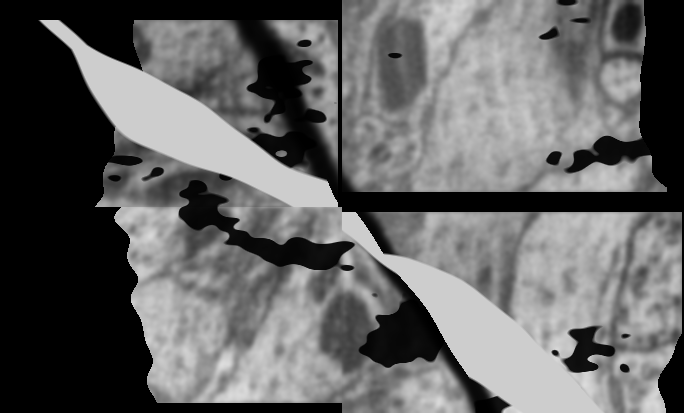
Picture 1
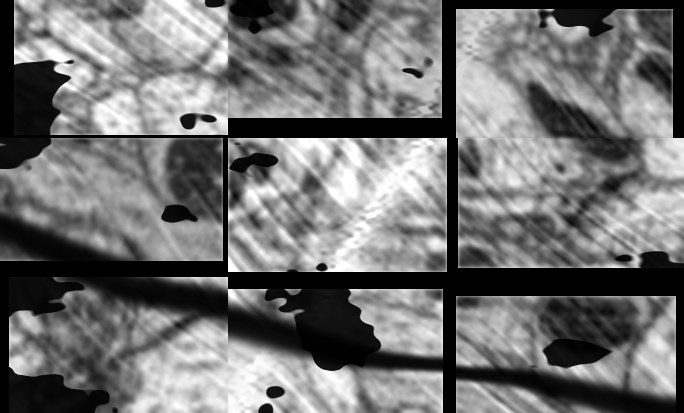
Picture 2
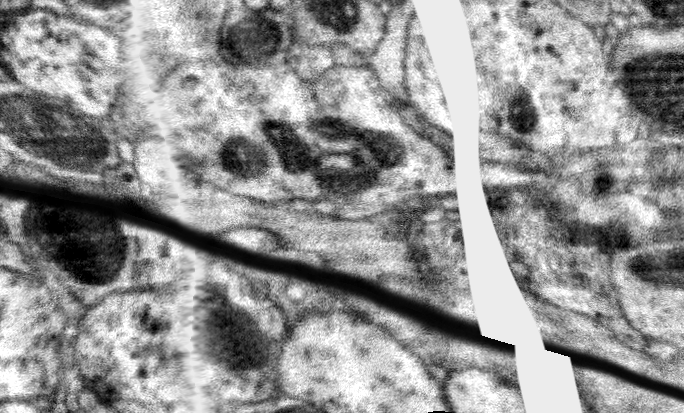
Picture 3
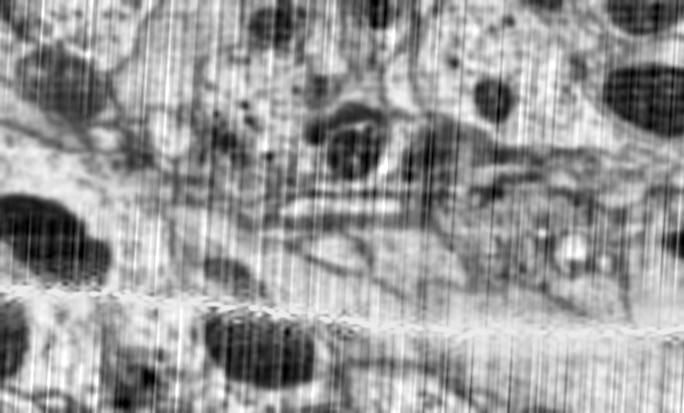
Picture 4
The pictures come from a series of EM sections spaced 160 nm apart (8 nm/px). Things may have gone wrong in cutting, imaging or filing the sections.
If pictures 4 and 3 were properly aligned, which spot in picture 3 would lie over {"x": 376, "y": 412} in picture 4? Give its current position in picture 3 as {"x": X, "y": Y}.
{"x": 338, "y": 389}

